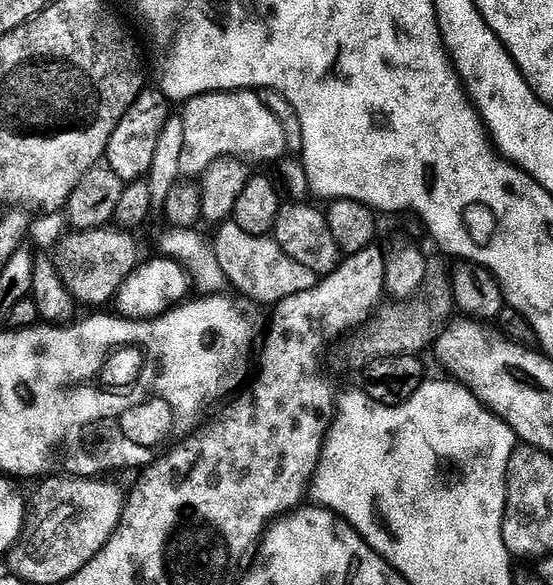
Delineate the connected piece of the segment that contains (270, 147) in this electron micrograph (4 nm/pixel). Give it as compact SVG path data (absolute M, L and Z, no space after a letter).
M255 91L207 92L192 97L183 108L186 144L182 150L180 170L185 177L203 177L212 164L229 158L249 165L272 164L275 160L285 159L289 133L285 132L279 118L260 101Z

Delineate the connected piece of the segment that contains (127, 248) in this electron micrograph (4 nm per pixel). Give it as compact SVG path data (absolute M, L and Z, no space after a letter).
M116 226L91 228L85 232L72 230L54 248L58 275L66 290L76 302L111 305L125 285L132 280L141 263L136 240L128 232L119 232Z

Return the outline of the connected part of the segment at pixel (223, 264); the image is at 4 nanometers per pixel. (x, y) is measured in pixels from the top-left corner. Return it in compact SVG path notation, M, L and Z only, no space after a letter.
M233 220L224 222L218 231L215 242L212 242L215 263L219 271L246 295L253 295L262 302L277 304L319 283L320 278L316 272L290 258L273 237L248 234Z

